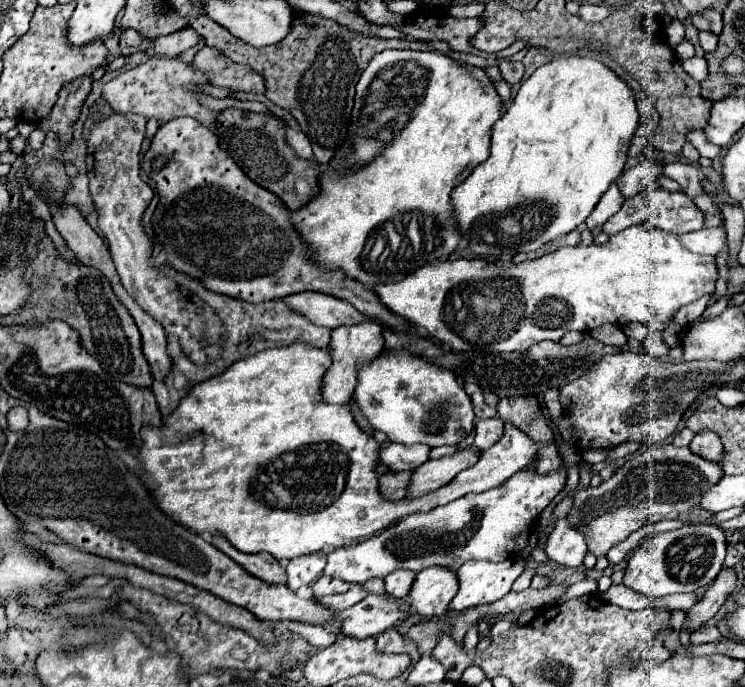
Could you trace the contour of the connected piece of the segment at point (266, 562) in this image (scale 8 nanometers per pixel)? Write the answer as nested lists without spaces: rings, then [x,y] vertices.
[[[213,536],[211,542],[215,548],[219,548],[223,554],[227,554],[231,560],[235,560],[241,568],[245,568],[251,576],[265,580],[267,584],[287,584],[285,568],[279,566],[279,562],[271,554],[243,554],[237,548],[233,548],[227,540],[221,536]]]

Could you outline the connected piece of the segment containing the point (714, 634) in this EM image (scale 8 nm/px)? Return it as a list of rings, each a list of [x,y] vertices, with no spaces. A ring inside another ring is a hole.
[[[703,626],[699,632],[693,632],[691,634],[691,644],[707,644],[707,642],[719,642],[723,636],[721,636],[721,632],[719,632],[719,628],[715,628],[715,626]]]

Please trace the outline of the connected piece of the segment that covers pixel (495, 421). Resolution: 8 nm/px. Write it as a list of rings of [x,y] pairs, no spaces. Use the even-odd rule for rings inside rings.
[[[499,416],[487,418],[487,420],[477,420],[475,424],[475,448],[477,450],[487,450],[493,444],[497,444],[503,436],[503,420]]]

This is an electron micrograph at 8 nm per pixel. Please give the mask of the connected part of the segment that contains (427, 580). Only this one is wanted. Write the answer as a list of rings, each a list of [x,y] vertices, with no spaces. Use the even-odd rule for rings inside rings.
[[[433,566],[417,574],[413,588],[409,590],[409,602],[423,618],[441,618],[445,616],[453,594],[457,594],[455,572]]]

